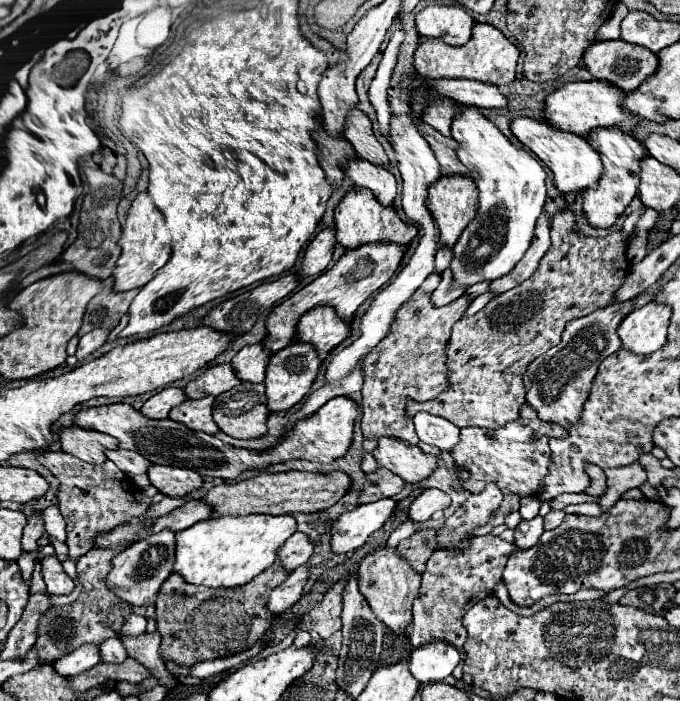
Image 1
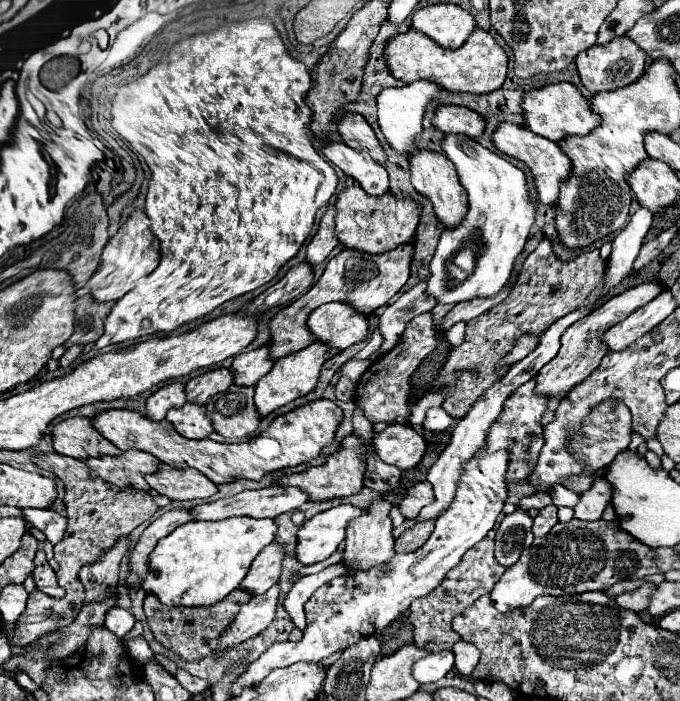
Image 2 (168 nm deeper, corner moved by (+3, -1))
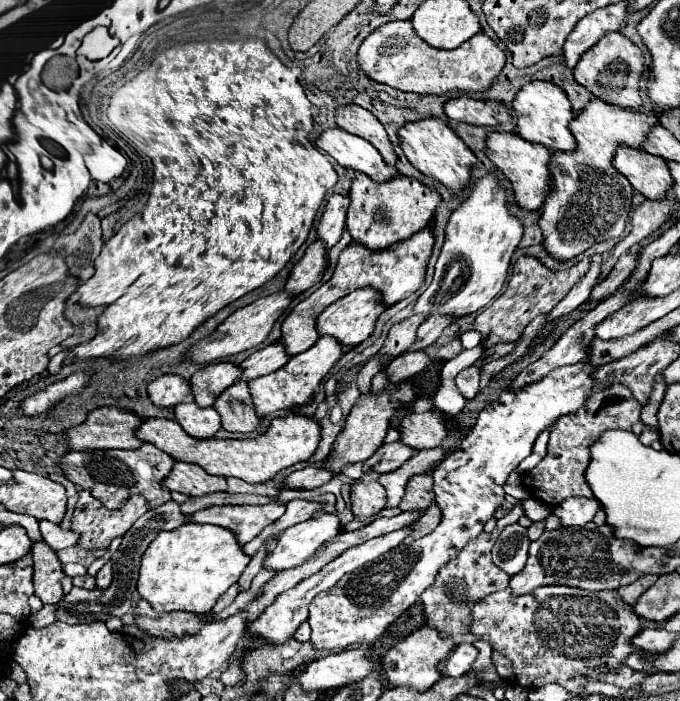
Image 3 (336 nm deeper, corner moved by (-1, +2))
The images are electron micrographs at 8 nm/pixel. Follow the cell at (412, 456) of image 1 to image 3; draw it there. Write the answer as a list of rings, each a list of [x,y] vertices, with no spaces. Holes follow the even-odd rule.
[[[426,411],[420,415],[408,415],[398,425],[400,441],[414,451],[426,451],[438,447],[448,435],[446,421],[438,411]]]

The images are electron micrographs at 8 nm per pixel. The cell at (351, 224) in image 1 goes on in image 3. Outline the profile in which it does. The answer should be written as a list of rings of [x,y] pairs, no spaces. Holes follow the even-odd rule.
[[[356,173],[350,187],[350,207],[346,213],[346,229],[352,239],[372,251],[386,249],[402,239],[410,239],[422,231],[434,215],[440,195],[412,177],[394,175],[386,183],[374,183],[364,173]]]

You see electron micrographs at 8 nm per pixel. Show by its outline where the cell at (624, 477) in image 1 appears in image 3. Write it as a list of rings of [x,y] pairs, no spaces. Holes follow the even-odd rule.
[[[572,497],[554,507],[554,513],[560,517],[564,527],[582,527],[594,519],[594,515],[602,509],[596,497]]]

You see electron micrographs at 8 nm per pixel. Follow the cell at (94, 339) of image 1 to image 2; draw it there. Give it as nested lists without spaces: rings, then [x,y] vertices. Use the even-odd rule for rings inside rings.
[[[70,346],[70,348],[62,354],[62,358],[58,360],[58,366],[60,366],[60,368],[70,366],[70,364],[80,356],[80,352],[82,352],[82,346]]]

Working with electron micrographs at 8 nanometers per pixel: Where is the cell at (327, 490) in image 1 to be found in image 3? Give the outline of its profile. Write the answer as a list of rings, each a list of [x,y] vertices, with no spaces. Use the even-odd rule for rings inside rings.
[[[402,383],[396,391],[388,393],[380,393],[378,397],[374,397],[372,393],[368,395],[362,395],[358,399],[358,403],[352,407],[350,415],[346,417],[346,427],[340,431],[340,435],[336,437],[334,445],[332,445],[332,451],[330,455],[326,457],[324,465],[326,469],[330,469],[330,473],[334,475],[342,475],[342,469],[348,467],[348,465],[354,465],[354,463],[360,463],[360,461],[366,461],[374,455],[374,451],[384,443],[384,437],[386,437],[386,429],[388,429],[388,423],[390,423],[390,417],[394,415],[394,411],[402,405],[402,403],[410,403],[414,401],[414,395],[416,395],[416,389],[410,385],[410,383]]]

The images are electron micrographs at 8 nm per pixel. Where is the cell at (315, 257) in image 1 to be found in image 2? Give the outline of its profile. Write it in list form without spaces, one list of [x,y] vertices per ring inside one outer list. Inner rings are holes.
[[[328,206],[328,210],[324,212],[324,216],[320,220],[318,232],[314,234],[314,238],[308,244],[308,258],[306,260],[312,266],[322,264],[328,258],[328,254],[332,252],[332,248],[338,244],[338,238],[334,232],[334,214],[336,214],[336,208]]]

